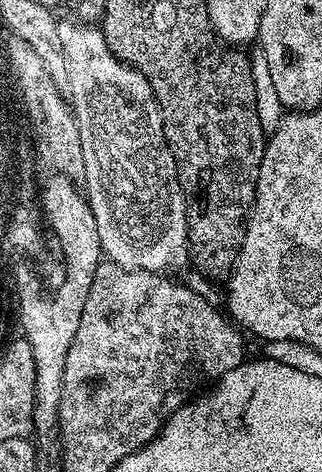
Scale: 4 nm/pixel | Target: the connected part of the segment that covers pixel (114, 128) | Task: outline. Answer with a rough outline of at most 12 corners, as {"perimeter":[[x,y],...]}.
{"perimeter":[[58,23],[101,253],[190,260],[154,90],[99,27]]}

